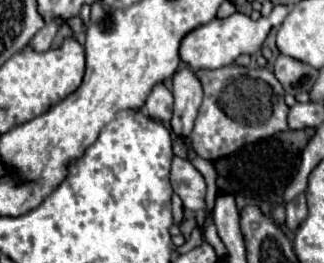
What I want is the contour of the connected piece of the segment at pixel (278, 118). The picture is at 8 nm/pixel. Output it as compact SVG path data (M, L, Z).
M227 65L215 71L201 69L199 79L203 79L203 103L199 107L195 127L191 131L193 151L207 161L217 161L241 149L247 143L273 137L287 129L289 107L283 101L283 87L275 75L267 69L247 69L239 65Z

